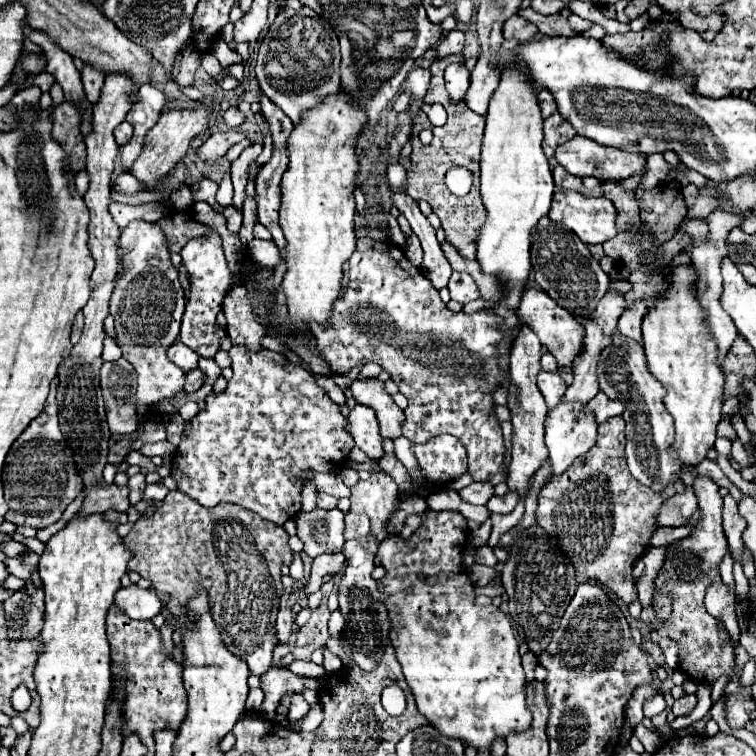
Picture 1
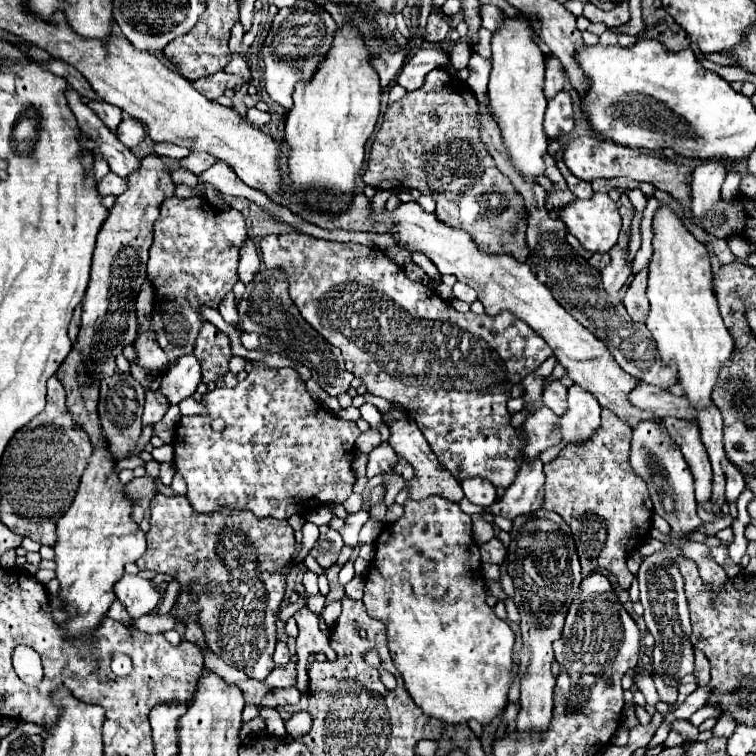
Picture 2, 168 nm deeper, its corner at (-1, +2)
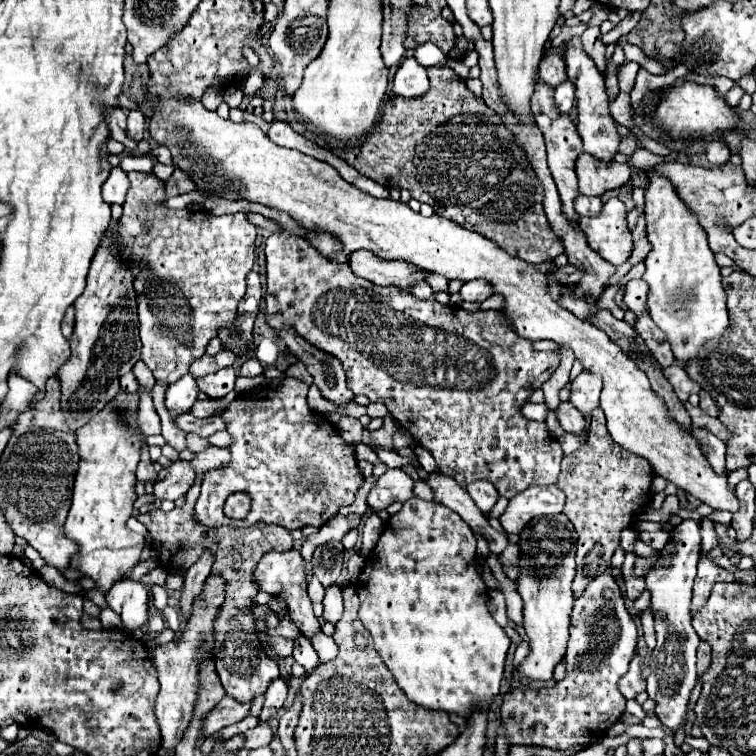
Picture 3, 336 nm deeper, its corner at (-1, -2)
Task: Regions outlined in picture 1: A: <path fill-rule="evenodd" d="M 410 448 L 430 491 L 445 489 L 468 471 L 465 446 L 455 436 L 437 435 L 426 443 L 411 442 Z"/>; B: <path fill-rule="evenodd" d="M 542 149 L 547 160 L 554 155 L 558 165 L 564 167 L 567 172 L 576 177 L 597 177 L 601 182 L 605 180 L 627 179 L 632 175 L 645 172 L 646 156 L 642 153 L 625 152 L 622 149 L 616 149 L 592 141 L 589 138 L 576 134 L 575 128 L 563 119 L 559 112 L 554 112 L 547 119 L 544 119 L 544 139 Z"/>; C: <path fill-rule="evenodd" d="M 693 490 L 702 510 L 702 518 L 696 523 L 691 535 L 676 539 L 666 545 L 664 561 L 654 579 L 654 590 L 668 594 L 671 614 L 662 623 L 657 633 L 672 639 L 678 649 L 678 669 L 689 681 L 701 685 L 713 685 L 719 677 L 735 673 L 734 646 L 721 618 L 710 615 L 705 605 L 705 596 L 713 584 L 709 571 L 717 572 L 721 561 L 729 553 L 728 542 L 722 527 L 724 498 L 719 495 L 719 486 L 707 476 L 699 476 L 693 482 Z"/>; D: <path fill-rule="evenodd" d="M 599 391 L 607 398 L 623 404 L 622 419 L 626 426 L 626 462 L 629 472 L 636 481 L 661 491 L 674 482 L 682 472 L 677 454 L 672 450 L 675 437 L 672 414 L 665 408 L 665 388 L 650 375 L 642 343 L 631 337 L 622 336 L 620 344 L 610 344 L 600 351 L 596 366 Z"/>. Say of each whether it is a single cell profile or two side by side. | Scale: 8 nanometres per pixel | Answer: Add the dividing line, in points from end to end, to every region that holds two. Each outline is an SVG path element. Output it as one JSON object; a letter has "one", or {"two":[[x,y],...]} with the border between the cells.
{"A":"one","B":{"two":[[575,133],[555,149],[554,155]]},"C":"one","D":"one"}

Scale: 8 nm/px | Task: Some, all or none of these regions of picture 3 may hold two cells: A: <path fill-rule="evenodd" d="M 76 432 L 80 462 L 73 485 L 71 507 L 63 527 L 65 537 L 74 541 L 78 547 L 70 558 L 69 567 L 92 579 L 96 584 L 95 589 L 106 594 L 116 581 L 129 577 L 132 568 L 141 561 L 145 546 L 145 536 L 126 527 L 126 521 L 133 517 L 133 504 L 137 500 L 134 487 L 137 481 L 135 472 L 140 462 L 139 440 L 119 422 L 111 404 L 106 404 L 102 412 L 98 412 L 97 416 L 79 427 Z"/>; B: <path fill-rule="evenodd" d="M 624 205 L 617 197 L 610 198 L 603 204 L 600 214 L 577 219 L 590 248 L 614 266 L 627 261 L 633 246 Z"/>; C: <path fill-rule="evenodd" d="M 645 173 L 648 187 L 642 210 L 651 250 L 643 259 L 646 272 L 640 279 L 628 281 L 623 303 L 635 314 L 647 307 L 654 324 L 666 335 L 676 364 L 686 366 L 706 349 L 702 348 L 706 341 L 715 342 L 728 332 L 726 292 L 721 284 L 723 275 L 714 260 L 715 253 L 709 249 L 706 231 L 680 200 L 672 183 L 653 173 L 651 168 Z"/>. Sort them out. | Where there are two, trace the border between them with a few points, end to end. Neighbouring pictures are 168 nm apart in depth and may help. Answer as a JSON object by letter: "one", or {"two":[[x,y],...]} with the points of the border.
{"A":"one","B":"one","C":{"two":[[641,277],[648,285],[646,306]]}}

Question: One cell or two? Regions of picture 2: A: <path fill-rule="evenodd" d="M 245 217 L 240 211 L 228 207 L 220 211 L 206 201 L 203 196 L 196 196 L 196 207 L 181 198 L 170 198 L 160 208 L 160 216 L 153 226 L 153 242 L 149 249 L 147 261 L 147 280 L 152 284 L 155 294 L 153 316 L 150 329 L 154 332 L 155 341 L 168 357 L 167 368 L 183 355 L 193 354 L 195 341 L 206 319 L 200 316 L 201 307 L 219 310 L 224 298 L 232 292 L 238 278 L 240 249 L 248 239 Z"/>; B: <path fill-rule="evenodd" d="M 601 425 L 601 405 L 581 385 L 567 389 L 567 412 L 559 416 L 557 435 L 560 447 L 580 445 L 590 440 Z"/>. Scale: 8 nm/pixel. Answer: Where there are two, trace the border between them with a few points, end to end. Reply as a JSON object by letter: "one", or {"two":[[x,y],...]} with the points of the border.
{"A":"one","B":"one"}

